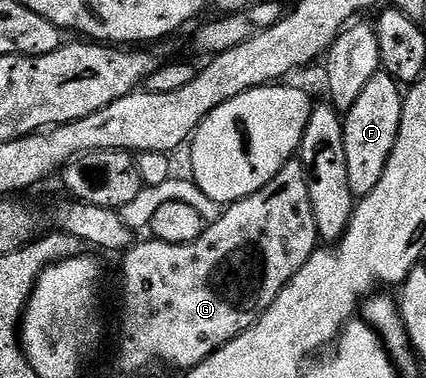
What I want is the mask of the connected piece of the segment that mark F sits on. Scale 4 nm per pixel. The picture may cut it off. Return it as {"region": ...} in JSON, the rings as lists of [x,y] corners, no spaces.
{"region":[[[380,71],[368,87],[360,91],[360,99],[356,99],[344,115],[344,159],[348,161],[348,187],[355,198],[367,197],[372,187],[380,183],[384,167],[388,167],[388,159],[392,155],[392,147],[396,147],[396,135],[400,131],[403,100],[404,93],[399,82],[389,73]]]}

